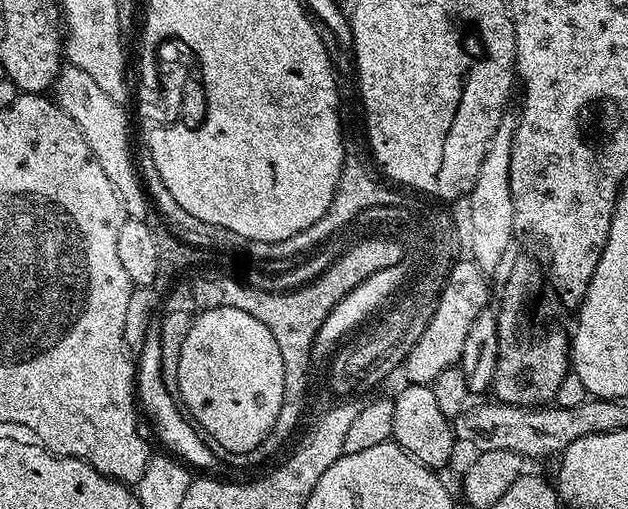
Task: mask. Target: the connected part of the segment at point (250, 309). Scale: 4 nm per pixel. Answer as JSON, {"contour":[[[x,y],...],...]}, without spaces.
{"contour":[[[389,243],[366,245],[360,255],[341,252],[311,282],[288,292],[255,289],[249,283],[235,281],[232,277],[190,277],[173,287],[164,309],[167,313],[185,312],[190,317],[218,307],[235,307],[237,311],[246,311],[246,315],[254,315],[254,319],[258,319],[258,323],[274,335],[278,355],[282,355],[284,381],[290,381],[290,377],[300,375],[300,363],[306,361],[306,349],[312,349],[316,336],[325,328],[327,316],[344,297],[355,289],[367,286],[370,278],[385,274],[388,268],[398,263],[398,255],[402,255],[400,249]]]}

